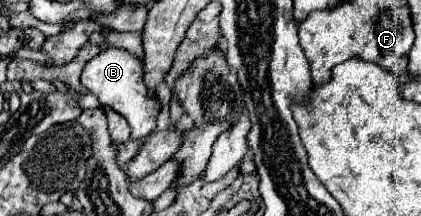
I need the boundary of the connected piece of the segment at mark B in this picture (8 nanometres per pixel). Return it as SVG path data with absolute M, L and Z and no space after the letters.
M107 48L99 56L87 62L81 82L83 86L99 98L99 102L115 112L119 112L131 126L131 140L141 140L149 136L157 128L157 116L161 112L161 104L157 100L157 94L151 96L151 90L147 90L143 80L143 64L129 54L127 50L119 48Z

